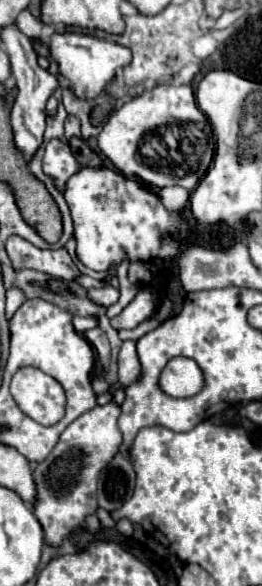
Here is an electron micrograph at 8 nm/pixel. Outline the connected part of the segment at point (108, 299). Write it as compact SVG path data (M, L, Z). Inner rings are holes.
M107 285L107 287L99 287L99 289L87 289L87 297L101 307L109 307L119 299L119 289Z

